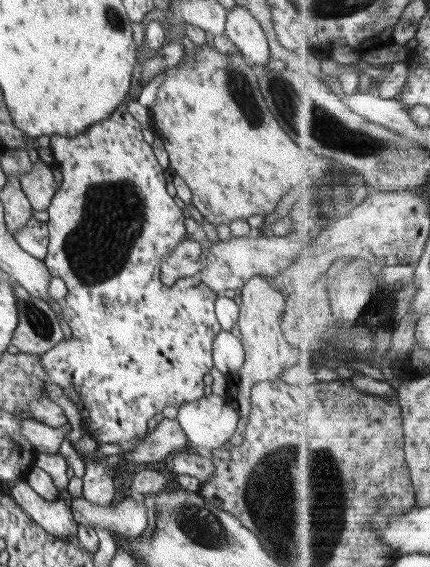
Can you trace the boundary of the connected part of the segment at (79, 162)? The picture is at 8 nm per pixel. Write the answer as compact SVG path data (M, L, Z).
M119 105L119 108L113 112L113 114L104 121L99 121L93 125L90 125L83 133L76 135L75 137L63 137L62 135L53 134L50 139L49 148L51 150L51 154L53 154L54 166L58 167L59 171L61 171L63 175L63 181L61 181L61 186L57 187L57 193L53 196L51 200L51 205L48 207L49 212L49 222L48 230L49 230L49 245L48 252L46 258L44 259L45 265L48 267L49 273L53 277L60 277L65 281L65 285L67 286L68 292L65 296L65 303L63 303L63 307L57 307L59 317L67 322L67 325L71 327L72 336L70 339L64 339L62 343L59 343L53 349L50 349L47 353L43 355L39 355L42 359L42 364L44 368L47 370L49 374L50 381L52 383L57 384L64 391L64 394L69 397L73 403L77 406L81 417L83 418L83 423L86 425L85 434L91 435L94 438L97 438L97 441L100 441L101 444L115 444L122 447L122 453L128 452L129 450L135 449L137 443L139 443L139 439L143 439L145 435L147 435L147 431L149 431L149 419L153 419L154 415L159 415L165 409L165 406L172 404L173 407L177 409L180 408L180 405L187 403L188 401L195 401L196 399L201 399L204 396L203 391L205 391L205 383L203 382L203 377L205 377L205 373L209 372L211 368L214 367L214 361L212 356L212 347L215 336L221 332L221 327L216 318L216 311L214 308L214 303L216 300L215 293L219 292L219 288L217 287L217 291L215 291L215 287L210 287L208 284L203 282L201 278L198 276L187 276L181 279L175 280L169 286L165 285L160 278L161 275L161 260L162 257L166 257L166 255L170 255L176 247L185 240L187 235L187 231L185 230L185 218L188 215L186 210L182 210L175 204L173 197L167 193L167 181L165 180L165 170L163 167L157 162L157 158L153 154L153 149L149 143L143 140L143 133L141 132L142 127L139 125L135 119L129 114L129 111L126 107Z

